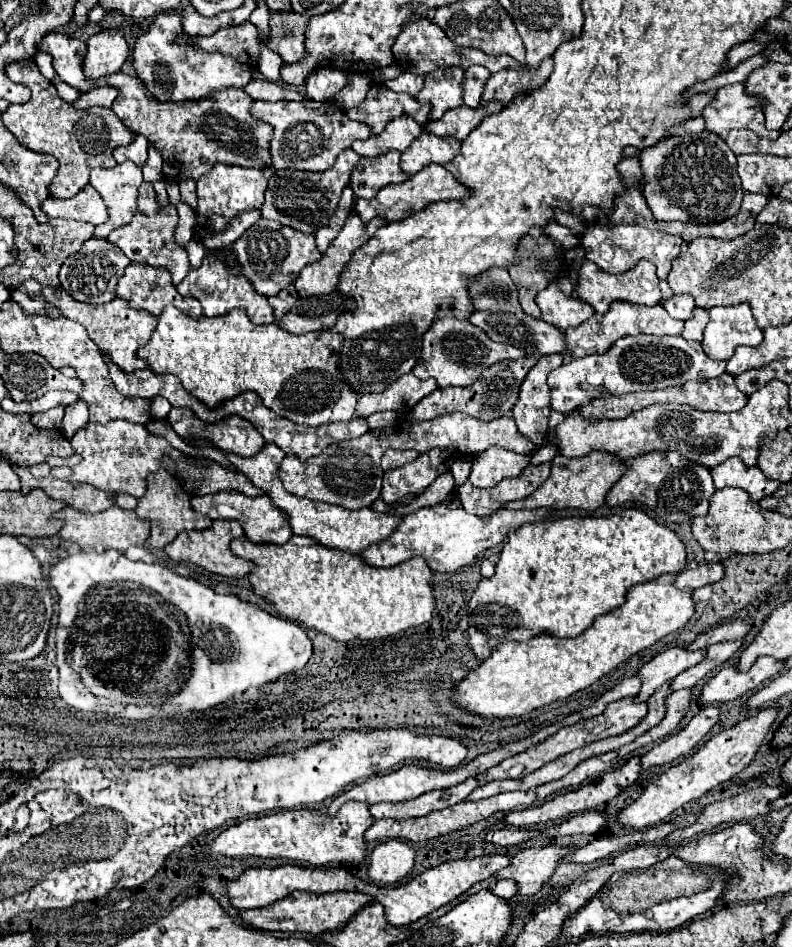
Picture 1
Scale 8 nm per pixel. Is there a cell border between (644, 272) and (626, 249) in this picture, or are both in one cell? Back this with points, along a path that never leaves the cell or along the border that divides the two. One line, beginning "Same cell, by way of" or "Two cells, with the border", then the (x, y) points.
Two cells, with the border (586, 260), (592, 261), (601, 271), (612, 273), (613, 275), (626, 273), (642, 260), (647, 260), (655, 265), (656, 274), (660, 280)

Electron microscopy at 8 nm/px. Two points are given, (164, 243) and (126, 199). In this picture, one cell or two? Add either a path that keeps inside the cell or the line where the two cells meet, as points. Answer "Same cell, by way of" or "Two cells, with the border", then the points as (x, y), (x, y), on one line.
Two cells, with the border (107, 238), (111, 231), (131, 222), (137, 210), (138, 190), (144, 182)

